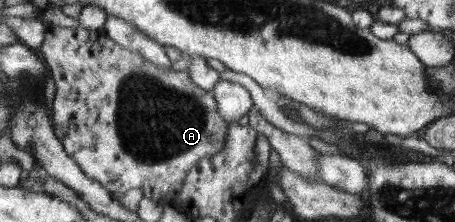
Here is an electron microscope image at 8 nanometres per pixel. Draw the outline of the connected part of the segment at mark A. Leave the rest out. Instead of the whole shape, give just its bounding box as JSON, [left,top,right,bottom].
[38,26,229,198]

